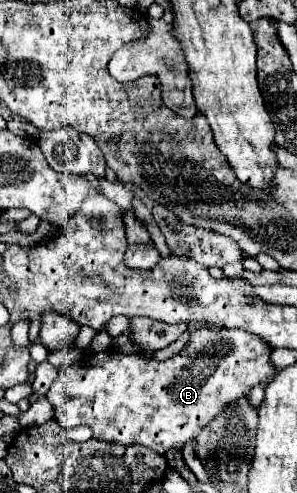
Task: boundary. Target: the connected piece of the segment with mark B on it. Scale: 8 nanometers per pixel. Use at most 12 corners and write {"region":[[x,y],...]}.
{"region":[[196,327],[168,361],[100,351],[48,391],[64,429],[160,455],[266,387],[258,335]]}

